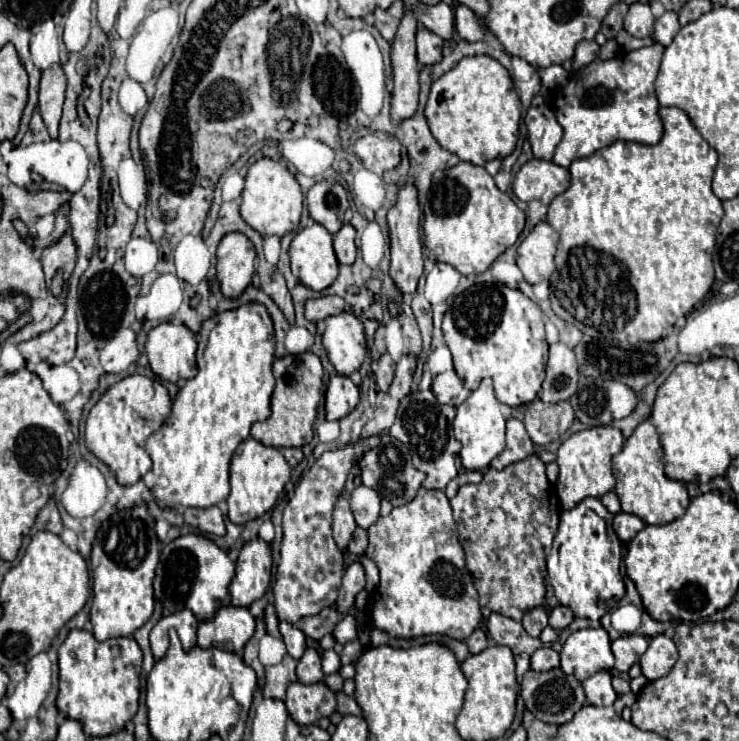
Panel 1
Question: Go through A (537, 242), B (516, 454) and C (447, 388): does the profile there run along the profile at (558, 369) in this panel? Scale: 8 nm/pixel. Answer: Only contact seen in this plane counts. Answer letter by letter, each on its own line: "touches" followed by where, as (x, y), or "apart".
A: apart
B: apart
C: apart

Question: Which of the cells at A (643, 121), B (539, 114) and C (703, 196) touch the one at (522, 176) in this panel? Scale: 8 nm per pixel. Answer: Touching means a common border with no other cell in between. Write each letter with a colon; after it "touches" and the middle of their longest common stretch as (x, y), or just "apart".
A: touches (558, 164)
B: touches (543, 158)
C: touches (566, 188)

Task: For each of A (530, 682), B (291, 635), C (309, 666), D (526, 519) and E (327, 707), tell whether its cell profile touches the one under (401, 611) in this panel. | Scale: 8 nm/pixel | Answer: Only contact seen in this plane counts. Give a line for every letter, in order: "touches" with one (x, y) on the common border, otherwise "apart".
A: apart
B: apart
C: apart
D: touches (464, 553)
E: apart

